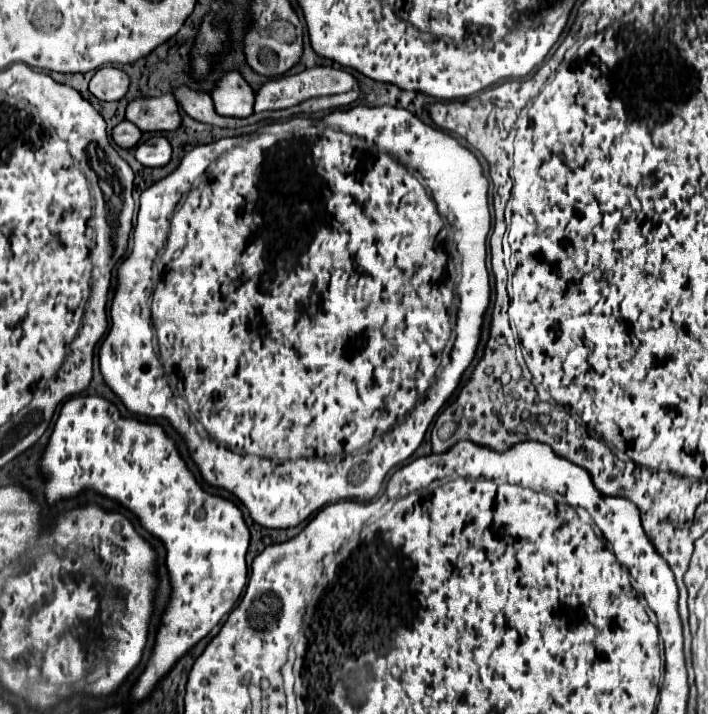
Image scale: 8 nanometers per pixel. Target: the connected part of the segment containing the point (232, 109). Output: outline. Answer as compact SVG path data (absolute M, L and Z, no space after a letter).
M230 70L224 72L212 86L210 96L214 100L214 110L220 116L236 116L246 118L254 110L254 90L242 78L240 72Z

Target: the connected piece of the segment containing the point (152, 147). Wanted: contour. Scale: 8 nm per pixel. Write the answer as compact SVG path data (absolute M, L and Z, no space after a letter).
M153 136L134 148L134 156L140 164L144 164L148 168L166 166L172 156L172 146L164 136Z

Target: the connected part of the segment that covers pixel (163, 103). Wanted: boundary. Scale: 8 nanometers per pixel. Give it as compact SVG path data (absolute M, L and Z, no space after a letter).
M162 94L158 98L140 96L126 106L126 120L142 132L176 130L180 126L178 104L172 94Z

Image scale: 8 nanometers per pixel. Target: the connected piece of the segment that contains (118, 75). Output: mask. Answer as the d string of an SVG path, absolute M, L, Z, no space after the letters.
M104 66L100 70L96 70L96 74L92 76L88 90L98 98L98 100L120 100L126 92L128 92L128 84L130 78L112 66Z

